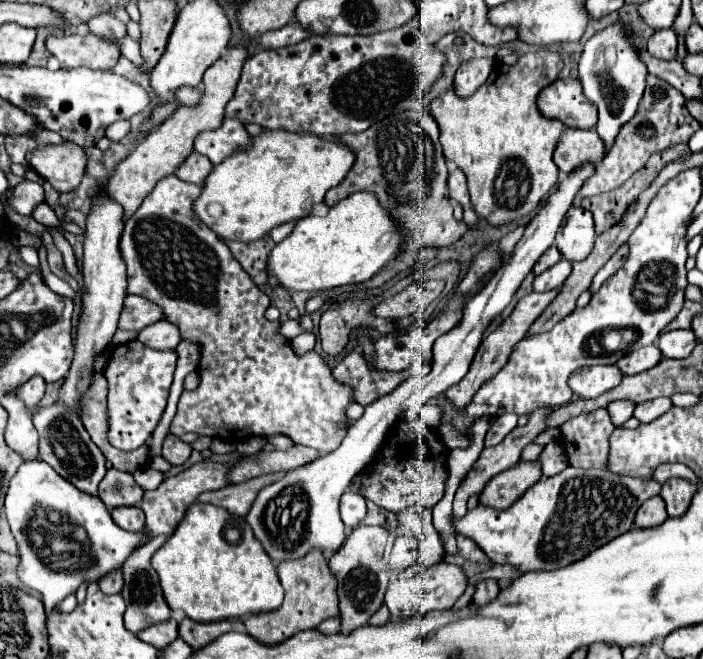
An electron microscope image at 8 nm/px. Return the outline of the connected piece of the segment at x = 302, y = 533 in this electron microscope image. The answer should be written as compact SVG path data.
M585 164L577 168L577 172L571 172L569 178L559 184L557 192L549 196L545 208L541 208L539 214L525 228L525 234L517 242L509 260L495 272L495 276L485 284L485 288L477 296L473 296L473 300L467 302L459 324L451 328L449 332L445 332L441 338L437 338L433 346L433 354L437 356L433 358L431 372L425 378L407 378L391 394L385 394L377 402L369 404L365 408L365 414L357 422L353 422L343 444L335 452L319 456L315 462L293 470L285 478L261 490L261 494L253 502L245 520L251 524L257 540L263 544L265 552L275 560L275 564L287 558L301 558L305 556L305 552L309 552L309 548L321 548L321 550L335 552L343 544L345 524L339 516L339 498L349 486L351 478L361 468L365 468L365 464L373 460L389 428L395 424L399 412L407 408L415 408L415 406L425 406L429 400L433 400L437 394L445 392L449 386L457 384L465 376L481 344L485 330L505 310L505 306L511 302L523 278L531 272L539 256L551 246L555 232L561 224L561 218L573 204L577 188L581 188L583 180L587 180L591 174L593 174L593 164Z

